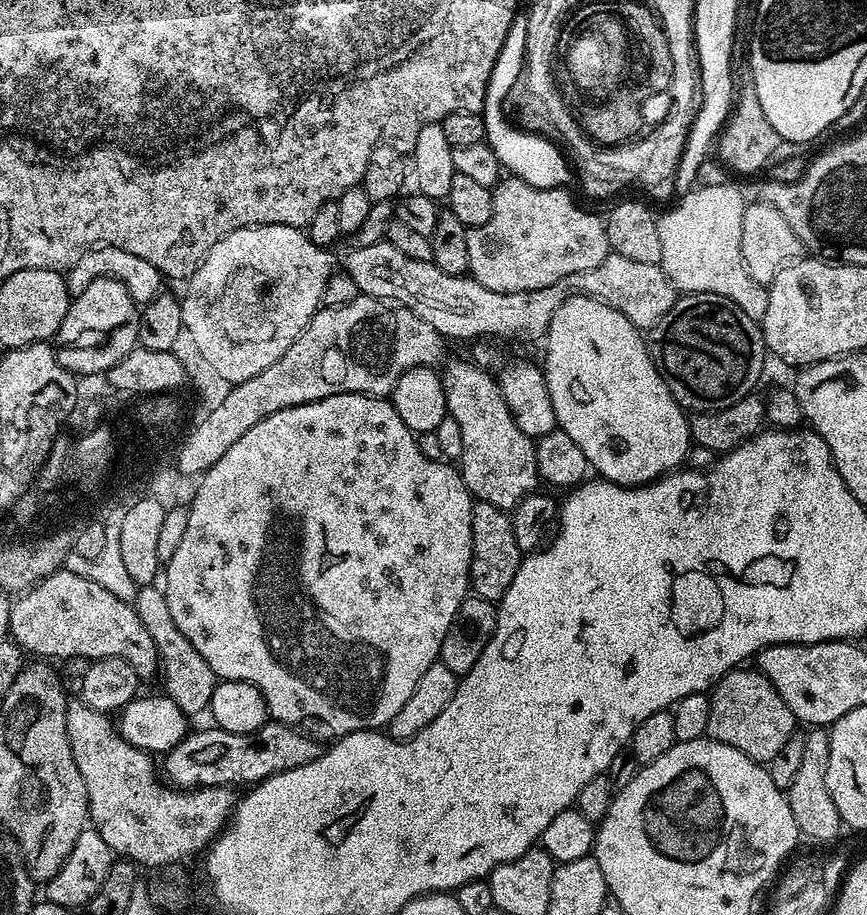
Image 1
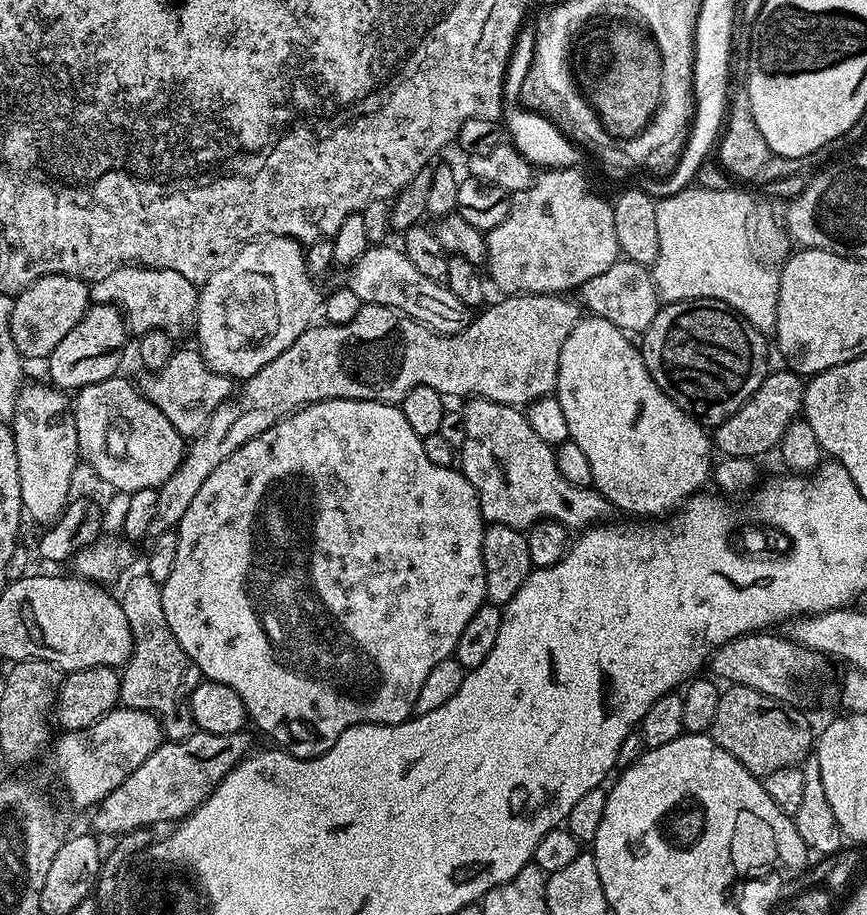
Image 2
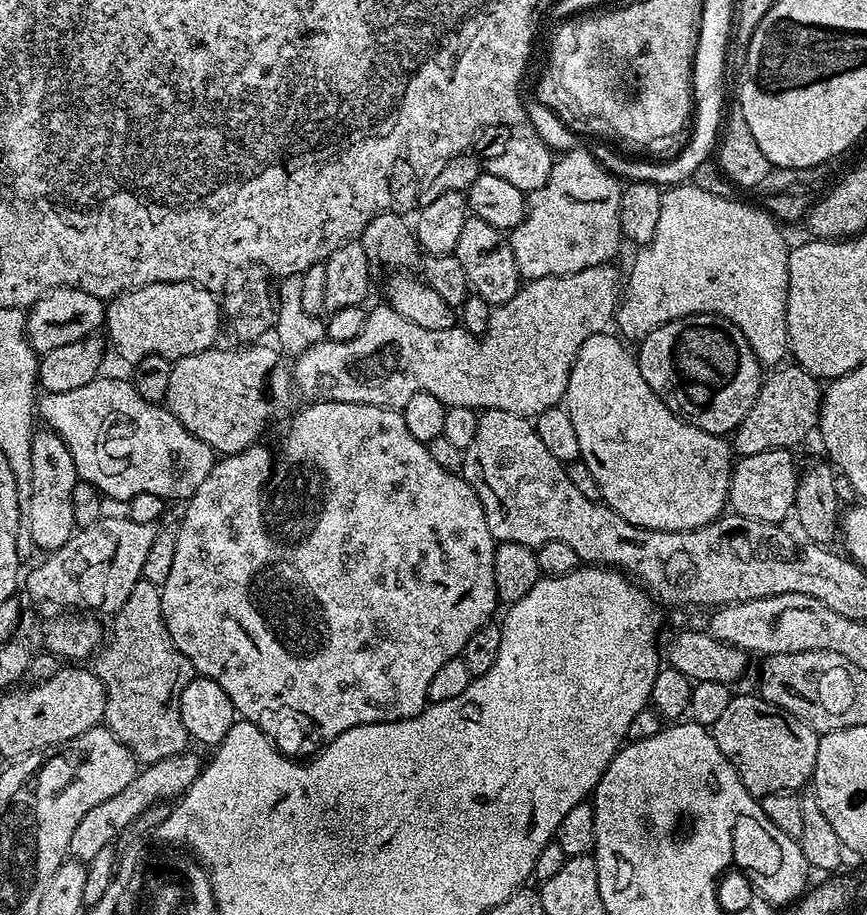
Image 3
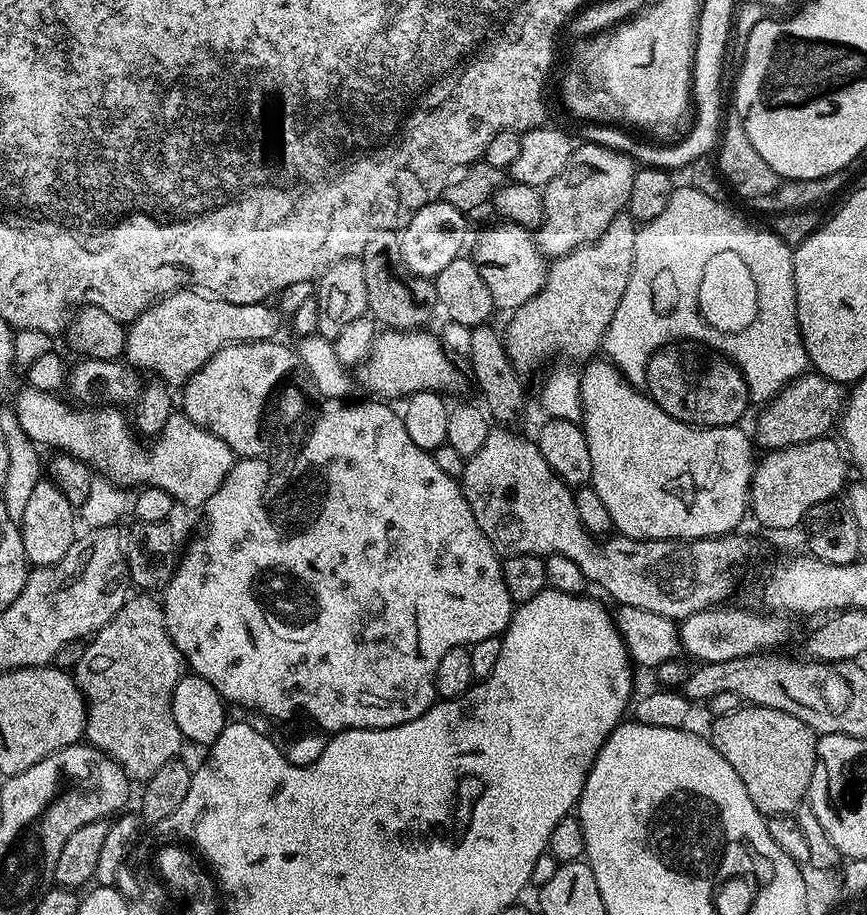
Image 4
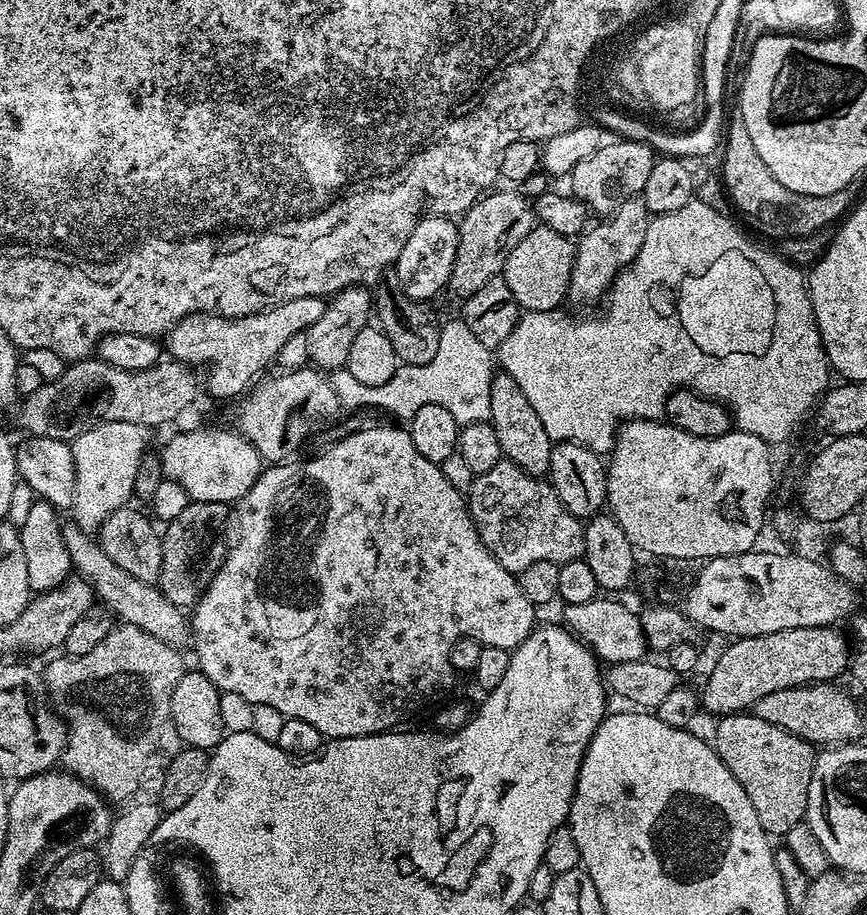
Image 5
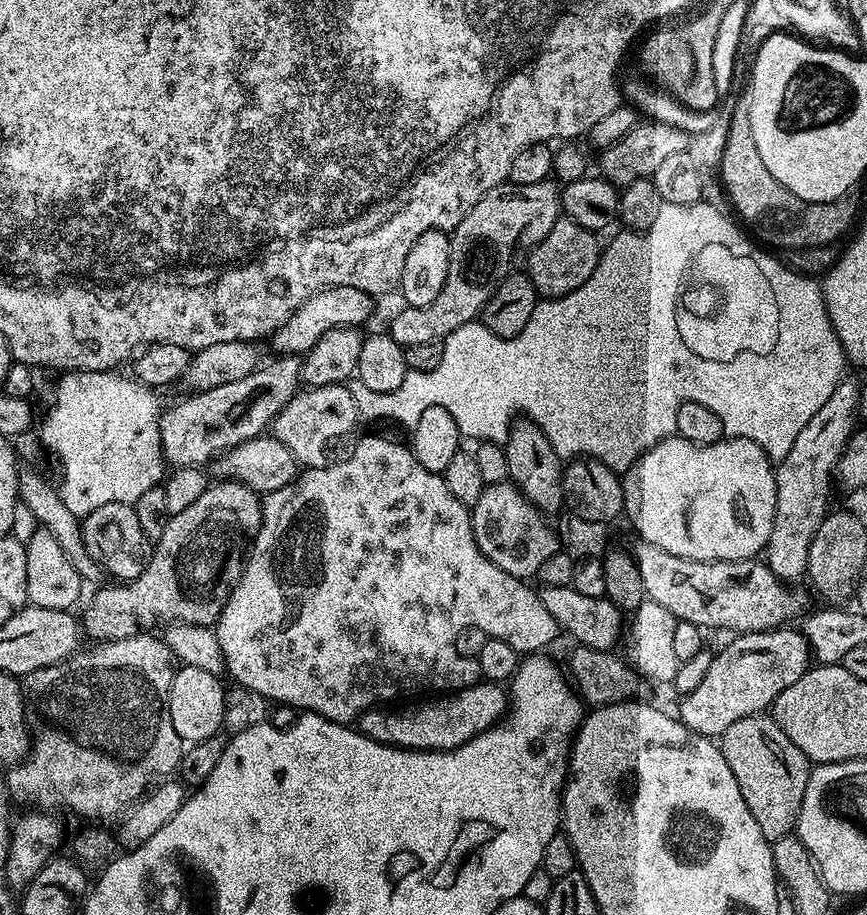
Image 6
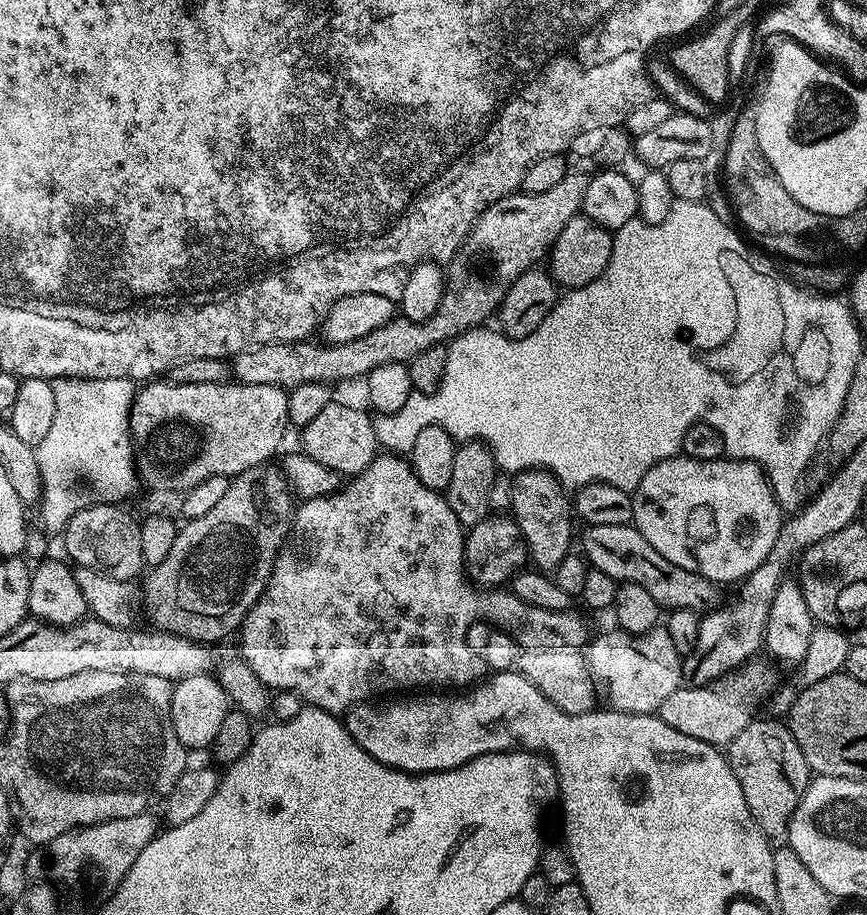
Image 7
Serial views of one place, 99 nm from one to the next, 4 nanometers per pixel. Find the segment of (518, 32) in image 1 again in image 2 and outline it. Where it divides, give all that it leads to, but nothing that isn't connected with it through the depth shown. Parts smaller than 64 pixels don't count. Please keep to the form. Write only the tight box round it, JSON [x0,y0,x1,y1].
[502,25,581,168]

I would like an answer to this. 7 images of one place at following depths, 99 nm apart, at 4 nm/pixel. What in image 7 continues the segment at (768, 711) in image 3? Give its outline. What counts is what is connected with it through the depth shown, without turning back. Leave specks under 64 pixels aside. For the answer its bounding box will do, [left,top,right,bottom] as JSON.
[726,718,810,838]

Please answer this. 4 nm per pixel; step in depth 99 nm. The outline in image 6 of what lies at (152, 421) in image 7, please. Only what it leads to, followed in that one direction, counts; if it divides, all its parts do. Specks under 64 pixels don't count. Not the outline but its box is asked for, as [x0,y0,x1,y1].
[160,354,301,469]

